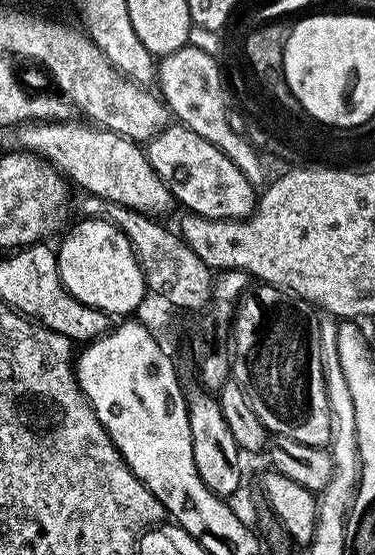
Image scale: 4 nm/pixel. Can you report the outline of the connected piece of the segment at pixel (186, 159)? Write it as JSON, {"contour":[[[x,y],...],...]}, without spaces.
{"contour":[[[168,124],[146,143],[145,153],[153,170],[166,184],[176,203],[184,206],[184,211],[198,214],[201,218],[246,218],[252,213],[257,201],[254,185],[224,156],[209,140],[197,136],[182,124]]]}

